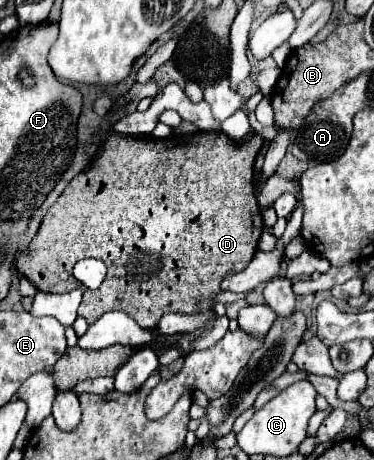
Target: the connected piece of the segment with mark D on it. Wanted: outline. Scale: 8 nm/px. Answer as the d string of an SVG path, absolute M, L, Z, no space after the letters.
M111 132L97 160L81 170L59 200L49 208L33 240L31 256L19 262L19 274L37 290L47 294L65 294L81 284L73 278L73 264L81 258L99 258L107 264L107 278L101 288L85 290L79 316L93 324L105 312L121 310L131 316L139 328L153 330L167 312L199 312L201 294L215 296L225 274L241 272L255 256L263 232L263 212L255 196L253 164L263 146L263 134L255 132L243 142L231 142L223 132L195 132L159 140L153 136L121 136Z

